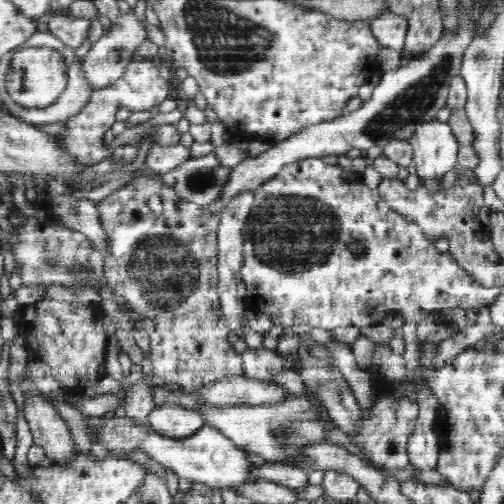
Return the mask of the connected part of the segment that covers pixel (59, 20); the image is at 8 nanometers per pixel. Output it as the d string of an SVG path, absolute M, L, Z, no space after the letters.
M72 15L54 17L48 24L48 30L66 46L77 49L88 38L91 20L76 18Z

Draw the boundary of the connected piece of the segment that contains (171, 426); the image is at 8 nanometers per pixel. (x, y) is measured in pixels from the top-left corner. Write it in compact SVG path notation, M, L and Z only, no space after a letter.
M155 406L148 420L152 431L170 439L186 439L204 426L202 413L178 406Z

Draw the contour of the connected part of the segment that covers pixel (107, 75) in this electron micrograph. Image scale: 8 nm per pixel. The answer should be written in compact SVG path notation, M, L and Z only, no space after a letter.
M131 9L129 13L120 14L116 22L111 22L111 29L108 33L100 36L100 40L91 46L87 55L82 58L81 67L84 71L84 78L89 82L93 90L106 88L107 85L114 84L124 74L126 66L136 57L134 50L147 39L143 23L134 15Z

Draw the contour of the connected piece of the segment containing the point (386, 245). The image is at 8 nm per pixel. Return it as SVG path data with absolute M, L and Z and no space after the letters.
M306 157L302 160L294 161L282 167L282 170L266 180L255 190L255 201L252 205L247 223L245 224L243 240L243 265L240 267L242 282L247 290L247 301L249 308L257 314L266 314L275 325L287 328L295 325L306 325L313 328L326 329L332 331L335 328L356 327L364 331L368 327L388 324L395 318L403 318L406 323L415 323L424 320L426 316L434 311L442 309L460 308L479 309L480 307L490 307L492 302L499 296L499 288L488 289L485 285L474 280L460 264L457 259L452 258L452 254L438 254L432 239L426 237L417 221L410 221L408 217L397 212L379 193L378 189L370 189L364 186L363 182L358 182L359 178L354 178L350 171L343 170L340 165L325 164L321 157Z

